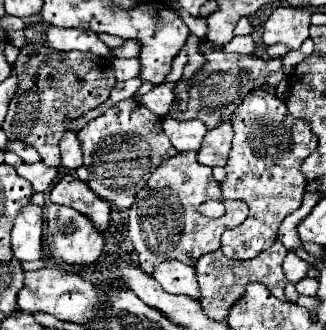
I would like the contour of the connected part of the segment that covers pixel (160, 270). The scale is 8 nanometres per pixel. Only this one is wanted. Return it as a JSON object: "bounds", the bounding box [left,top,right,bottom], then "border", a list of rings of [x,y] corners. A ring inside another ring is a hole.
{"bounds":[152,261,198,299],"border":[[[162,261],[162,265],[154,267],[152,279],[160,283],[160,287],[168,293],[182,293],[192,299],[198,299],[198,283],[196,273],[190,265],[180,261]]]}

